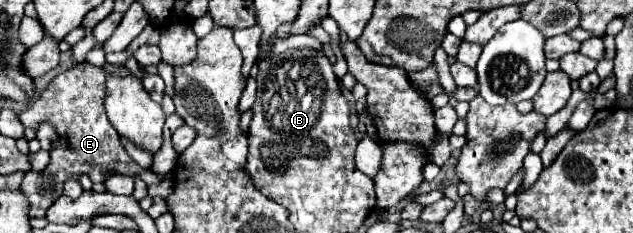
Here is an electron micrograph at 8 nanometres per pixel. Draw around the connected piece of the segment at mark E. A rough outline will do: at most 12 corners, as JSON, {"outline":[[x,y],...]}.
{"outline":[[87,61],[57,75],[21,113],[59,143],[27,171],[29,217],[45,217],[63,181],[141,175],[103,107],[105,71]]}

